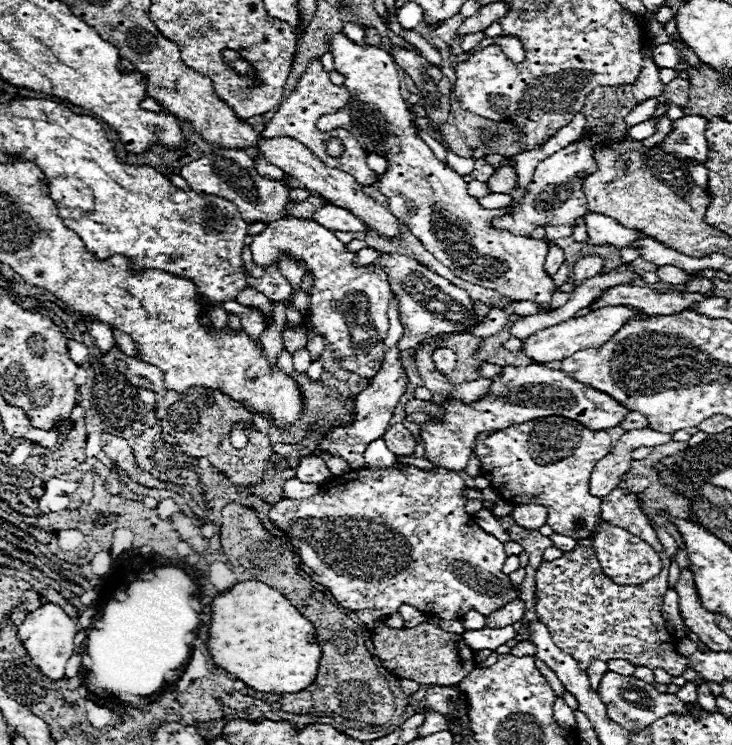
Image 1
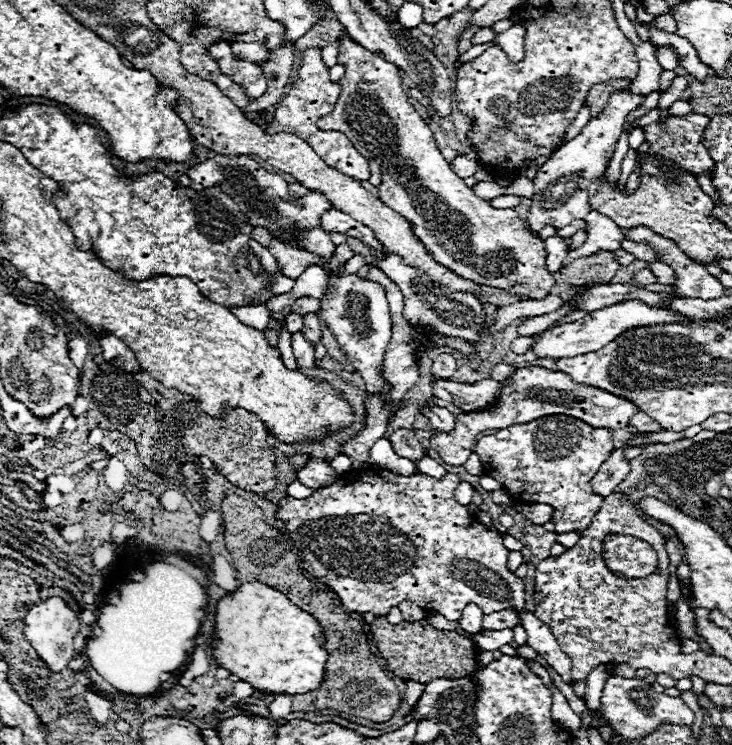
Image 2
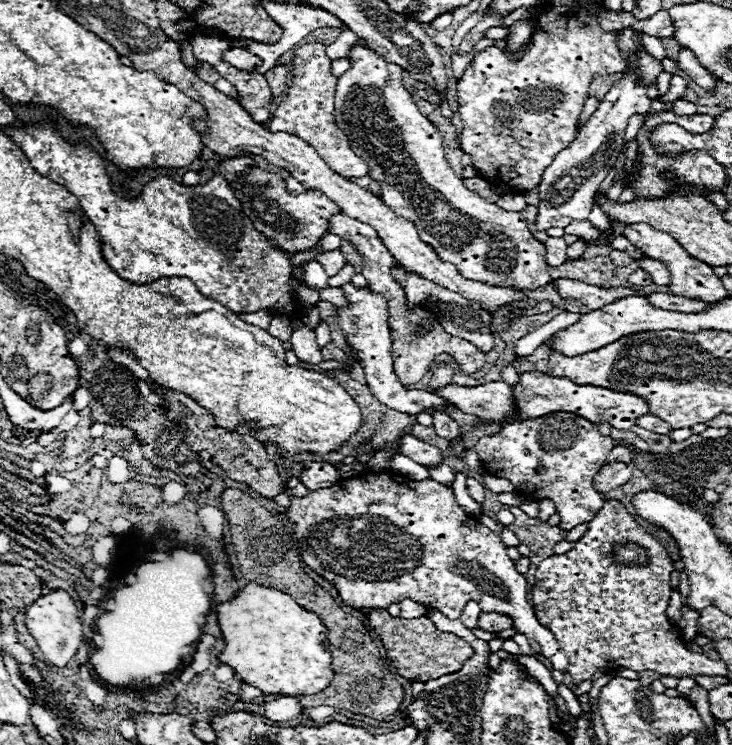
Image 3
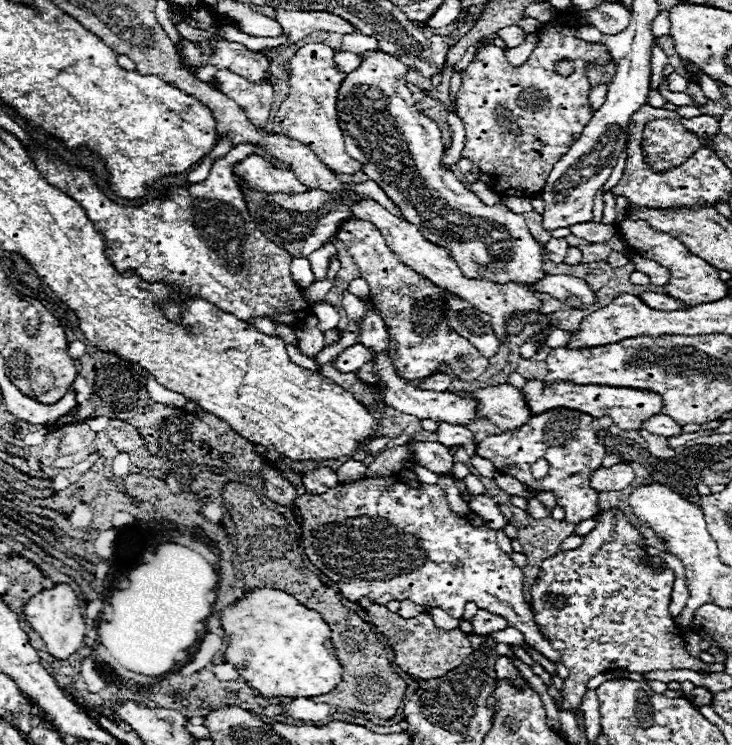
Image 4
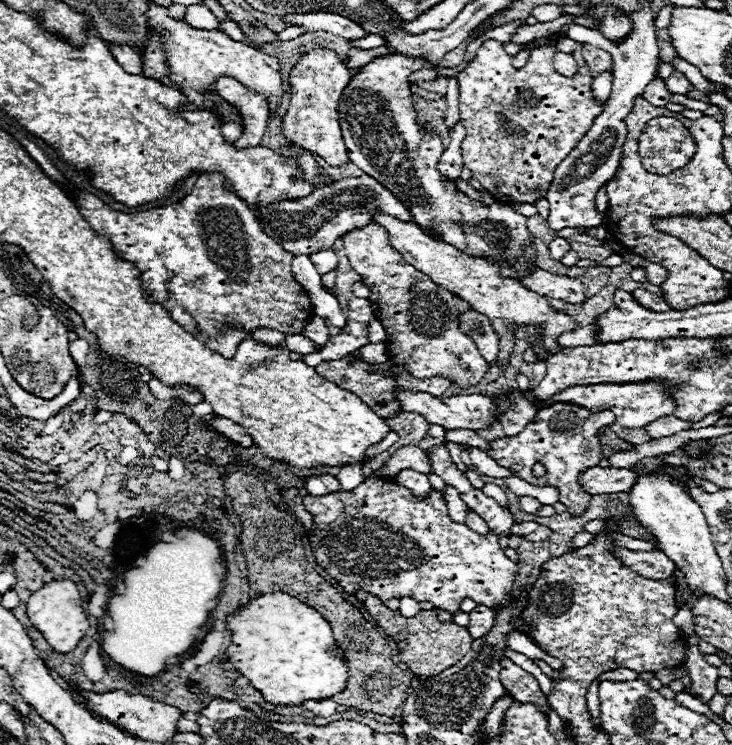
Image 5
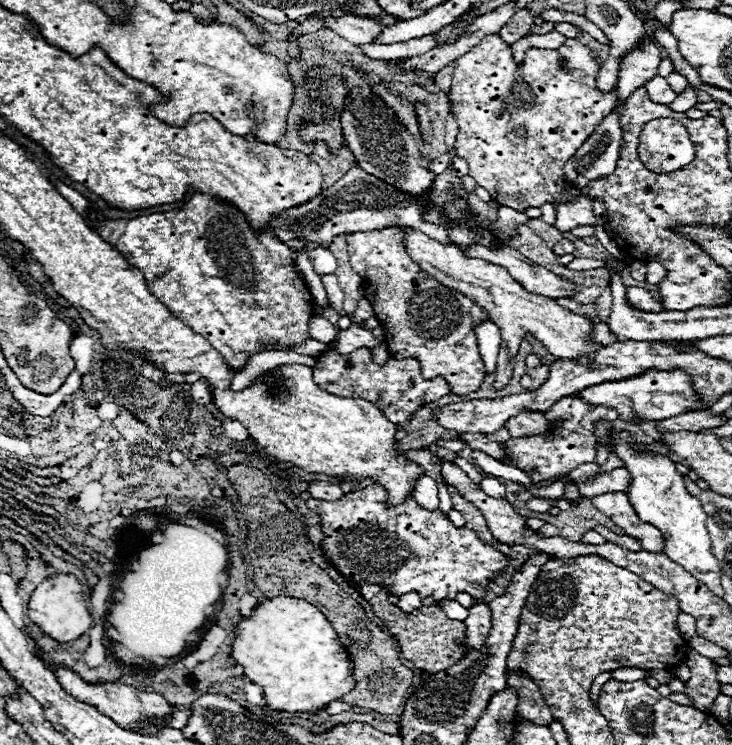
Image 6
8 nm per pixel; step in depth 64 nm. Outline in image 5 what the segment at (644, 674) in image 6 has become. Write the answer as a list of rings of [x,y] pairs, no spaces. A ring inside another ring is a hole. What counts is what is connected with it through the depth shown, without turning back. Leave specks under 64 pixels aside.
[[[617,668],[610,672],[602,673],[597,677],[597,680],[605,681],[630,681],[637,679],[638,674],[627,668]]]

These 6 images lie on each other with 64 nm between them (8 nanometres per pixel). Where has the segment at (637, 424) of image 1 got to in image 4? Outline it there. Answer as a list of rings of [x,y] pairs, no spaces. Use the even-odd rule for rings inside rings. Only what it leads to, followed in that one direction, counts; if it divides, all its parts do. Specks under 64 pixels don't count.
[[[664,414],[652,416],[652,420],[644,420],[644,424],[640,424],[640,428],[650,430],[656,436],[674,436],[674,434],[680,432],[680,426],[672,418],[664,416]]]

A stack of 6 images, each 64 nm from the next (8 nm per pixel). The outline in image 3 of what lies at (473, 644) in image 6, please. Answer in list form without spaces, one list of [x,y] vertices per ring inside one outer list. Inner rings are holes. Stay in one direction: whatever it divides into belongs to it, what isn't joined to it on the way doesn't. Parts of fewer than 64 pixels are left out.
[[[482,612],[480,618],[478,618],[478,628],[480,630],[486,630],[486,632],[502,632],[502,630],[508,630],[508,628],[514,628],[512,624],[512,618],[510,616],[504,616],[504,614],[486,614]]]

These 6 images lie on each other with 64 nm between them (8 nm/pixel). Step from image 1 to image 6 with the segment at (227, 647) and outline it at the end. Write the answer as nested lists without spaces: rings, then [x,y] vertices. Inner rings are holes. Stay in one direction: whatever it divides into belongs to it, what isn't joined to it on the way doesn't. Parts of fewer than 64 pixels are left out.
[[[290,596],[264,598],[252,610],[250,618],[242,618],[236,624],[234,632],[236,632],[236,638],[232,642],[230,656],[234,658],[236,664],[244,668],[244,676],[248,676],[254,684],[262,686],[266,704],[272,710],[316,712],[316,710],[322,710],[328,702],[338,700],[340,696],[348,694],[354,688],[350,656],[346,654],[344,646],[340,644],[326,616],[306,600],[290,598]]]

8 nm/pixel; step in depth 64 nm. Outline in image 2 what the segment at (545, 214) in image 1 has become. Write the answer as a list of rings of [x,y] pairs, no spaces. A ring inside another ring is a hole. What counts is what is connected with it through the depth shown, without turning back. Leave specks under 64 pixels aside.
[[[626,92],[614,94],[598,118],[590,120],[588,126],[574,140],[564,144],[560,150],[552,154],[548,162],[544,162],[544,166],[536,172],[534,178],[534,196],[532,196],[534,200],[530,204],[526,218],[528,230],[538,232],[544,226],[562,228],[572,224],[574,220],[582,220],[590,212],[588,184],[592,178],[598,178],[604,172],[606,162],[612,158],[616,150],[616,142],[620,138],[626,114],[634,110],[642,100],[644,96],[636,94],[626,94]]]

